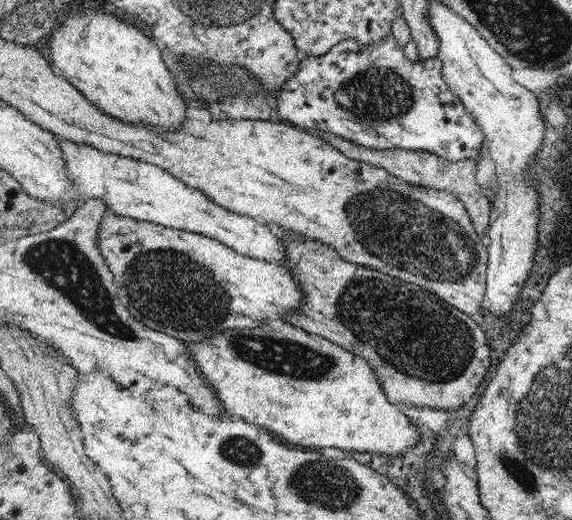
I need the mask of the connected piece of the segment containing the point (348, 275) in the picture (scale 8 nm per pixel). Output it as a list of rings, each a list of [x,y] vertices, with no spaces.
[[[273,228],[273,232],[285,243],[286,267],[299,281],[305,301],[298,311],[289,311],[284,321],[301,327],[324,339],[347,348],[354,355],[363,357],[375,367],[381,387],[389,400],[404,405],[424,408],[458,410],[475,396],[490,369],[490,349],[486,345],[484,331],[468,315],[464,315],[453,304],[432,297],[427,289],[370,269],[362,264],[342,259],[338,252],[325,243],[314,242],[298,236],[298,231]]]

